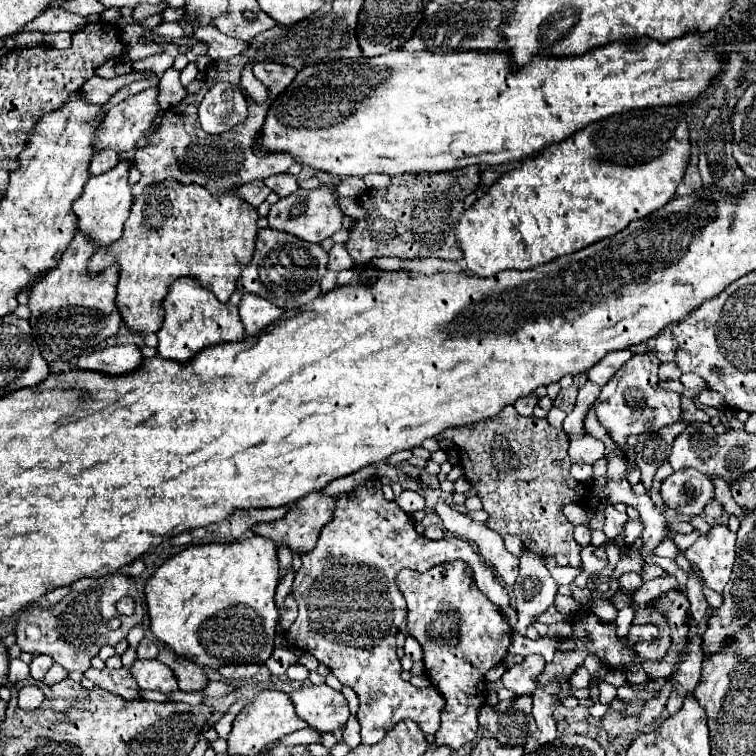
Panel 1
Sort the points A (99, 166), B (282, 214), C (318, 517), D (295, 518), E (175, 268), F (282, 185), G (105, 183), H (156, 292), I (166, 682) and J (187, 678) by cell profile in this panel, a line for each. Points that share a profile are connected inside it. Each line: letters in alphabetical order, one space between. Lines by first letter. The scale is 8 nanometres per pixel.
A
B
C D
E H
F
G
I
J

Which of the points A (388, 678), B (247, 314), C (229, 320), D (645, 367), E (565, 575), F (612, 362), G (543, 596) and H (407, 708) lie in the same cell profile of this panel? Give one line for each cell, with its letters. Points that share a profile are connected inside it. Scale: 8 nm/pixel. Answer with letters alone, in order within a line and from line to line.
A H
B
C
D
E
F
G

